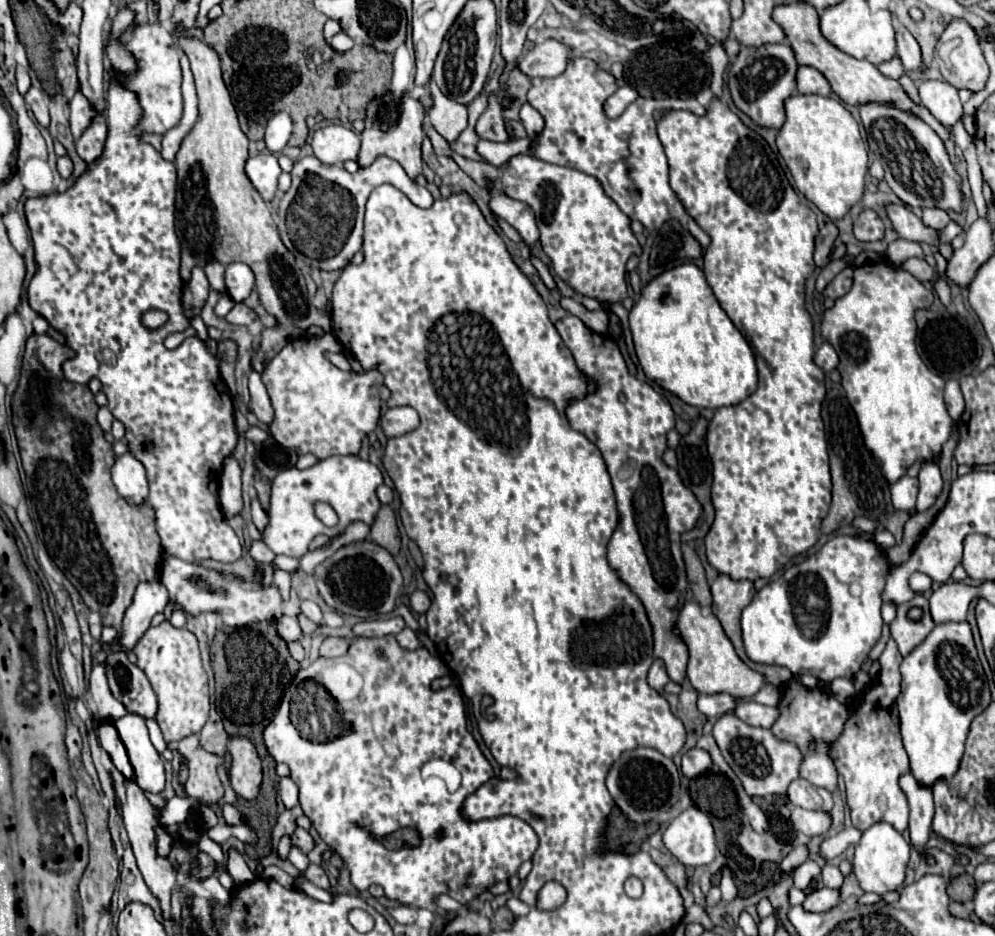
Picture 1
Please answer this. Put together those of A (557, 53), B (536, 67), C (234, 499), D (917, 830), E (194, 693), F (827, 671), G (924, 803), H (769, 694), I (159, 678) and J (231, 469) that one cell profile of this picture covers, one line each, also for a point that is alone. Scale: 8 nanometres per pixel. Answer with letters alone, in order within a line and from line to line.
A B
C J
D G
E I
F
H

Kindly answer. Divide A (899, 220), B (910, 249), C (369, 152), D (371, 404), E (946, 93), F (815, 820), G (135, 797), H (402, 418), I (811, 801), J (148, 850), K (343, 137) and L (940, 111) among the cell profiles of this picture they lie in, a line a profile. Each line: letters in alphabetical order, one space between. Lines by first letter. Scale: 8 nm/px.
A
B
C
D
E L
F
G J
H
I
K

